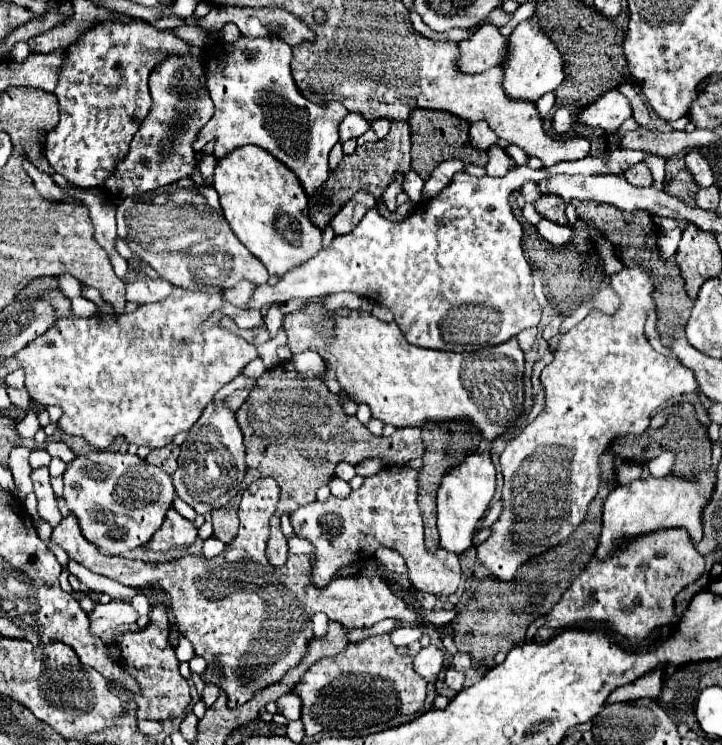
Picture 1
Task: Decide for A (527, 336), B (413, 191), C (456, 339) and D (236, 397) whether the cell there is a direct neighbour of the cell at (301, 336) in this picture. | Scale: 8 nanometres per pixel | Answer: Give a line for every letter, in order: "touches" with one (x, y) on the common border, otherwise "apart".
A: touches (518, 344)
B: apart
C: touches (445, 350)
D: apart

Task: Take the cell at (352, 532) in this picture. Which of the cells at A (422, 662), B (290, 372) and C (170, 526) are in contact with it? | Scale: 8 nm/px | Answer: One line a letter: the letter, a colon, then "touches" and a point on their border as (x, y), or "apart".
A: apart
B: touches (302, 505)
C: apart

